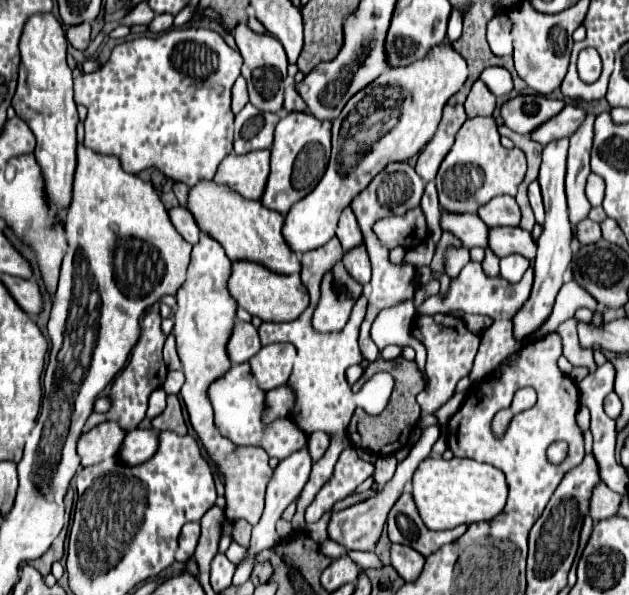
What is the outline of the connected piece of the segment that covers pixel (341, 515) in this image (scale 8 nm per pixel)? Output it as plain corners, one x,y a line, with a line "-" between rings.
428,426
428,428
424,428
420,442
410,450
410,454
406,456
406,460
402,460
402,462
398,464
396,476
394,476
384,488
378,488
378,492
376,492
372,498
368,498
368,500
364,500
364,502
360,502
360,504
354,504
354,506
350,506
350,508
346,508
346,510
340,510
340,512
334,512
334,514
332,514
330,524
328,524
328,536
330,536
334,542
340,542
342,546
346,546
348,550
374,550
374,546
376,546
376,542
378,542
378,538
380,538
382,526
384,526
384,522
386,522
386,516
388,516
392,504
394,504
394,502
398,500
398,496
404,492
404,488
406,488
408,480
412,478
414,470
418,468
418,464
420,464
424,458
428,458
430,450
432,450
432,444
438,440
438,434
440,434
438,426

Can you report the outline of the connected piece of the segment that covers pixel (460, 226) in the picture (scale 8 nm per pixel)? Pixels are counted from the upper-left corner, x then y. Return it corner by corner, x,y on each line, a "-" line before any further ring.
442,212
442,230
450,230
454,236
458,236
466,248
488,248
490,228
478,216
458,216

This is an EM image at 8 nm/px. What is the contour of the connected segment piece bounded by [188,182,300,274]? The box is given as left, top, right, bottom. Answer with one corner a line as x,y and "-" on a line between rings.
198,182
194,188
190,188
188,210
200,224
202,232
208,232
214,240
220,240
226,256
232,262
248,260
262,264
276,274
300,274
300,256
296,256
296,252
284,244
282,214
264,208
256,200
246,200
240,194
230,192
226,186
220,188
214,182

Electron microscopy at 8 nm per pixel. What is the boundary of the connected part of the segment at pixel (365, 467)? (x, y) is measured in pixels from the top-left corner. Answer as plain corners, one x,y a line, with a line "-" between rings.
338,458
332,480
328,480
322,490
316,494
314,502
306,510
306,522
316,522
324,512
332,510
332,506
346,496
350,496
370,474
374,466
360,458

